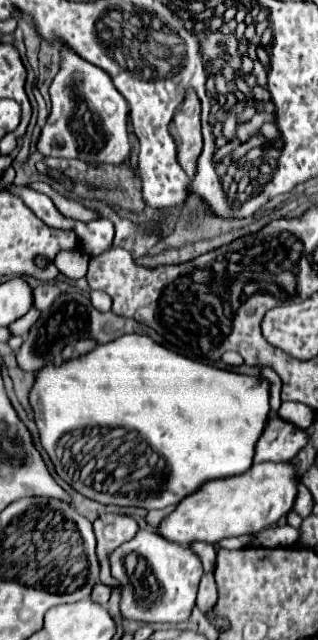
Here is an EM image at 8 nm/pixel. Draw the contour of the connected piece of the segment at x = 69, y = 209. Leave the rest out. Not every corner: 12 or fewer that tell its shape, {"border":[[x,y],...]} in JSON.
{"border":[[47,183],[35,185],[47,193],[61,213],[75,219],[97,219],[95,211],[55,193]]}

